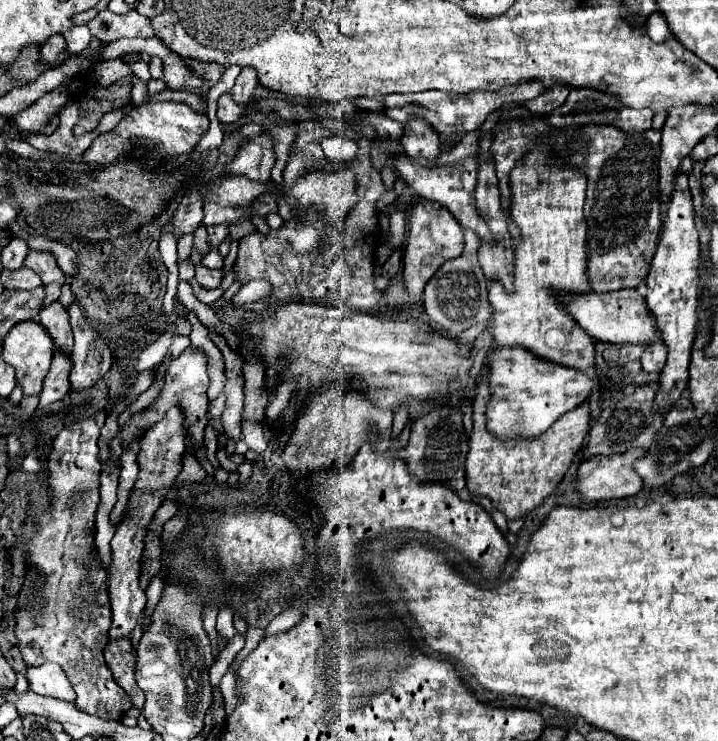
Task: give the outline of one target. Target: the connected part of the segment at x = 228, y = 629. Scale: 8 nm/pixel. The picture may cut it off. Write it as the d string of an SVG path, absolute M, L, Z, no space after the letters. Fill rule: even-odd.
M223 605L221 607L221 611L217 615L217 631L223 637L227 637L227 639L231 639L237 633L235 627L233 627L233 611L231 611L231 605Z

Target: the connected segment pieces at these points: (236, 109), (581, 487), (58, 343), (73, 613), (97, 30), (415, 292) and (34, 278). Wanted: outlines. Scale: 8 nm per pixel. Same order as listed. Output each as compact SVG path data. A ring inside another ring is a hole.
M223 93L217 103L217 119L221 123L235 123L243 111L243 105L237 105L229 93Z
M643 449L627 451L623 455L593 457L579 465L577 491L585 503L623 499L641 491L641 477L633 469L633 461L643 457Z
M51 303L39 311L39 323L45 327L45 331L49 331L49 337L55 343L55 351L71 357L73 331L69 325L67 309L61 303Z
M99 411L87 419L79 419L65 427L53 441L53 451L49 455L49 511L39 519L39 531L25 543L25 563L27 575L17 595L15 607L15 637L19 641L19 651L27 665L37 667L45 661L55 661L67 673L77 697L75 707L89 715L99 715L101 719L119 721L129 709L131 699L115 683L111 669L103 659L103 649L109 641L111 629L111 603L107 591L107 571L99 565L93 555L95 537L95 511L99 505L99 475L101 463L97 459L97 437L105 423L105 413Z
M109 9L99 11L95 19L87 23L91 29L91 35L101 39L103 43L111 43L123 37L155 37L155 31L151 29L151 23L147 17L139 15L137 11L129 11L127 15L117 15Z
M421 199L409 213L409 233L407 233L407 245L403 255L403 283L409 295L415 299L421 299L423 289L431 275L447 261L455 259L455 255L461 255L463 251L463 227L455 221L455 217L437 203L427 203Z
M21 267L21 269L15 269L15 271L3 271L1 273L1 281L7 289L35 289L35 287L41 287L41 279L39 275L35 275L35 271L27 269L27 267Z

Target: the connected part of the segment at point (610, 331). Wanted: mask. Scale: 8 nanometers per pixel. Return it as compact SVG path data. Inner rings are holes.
M623 289L615 291L611 295L603 293L591 293L591 295L579 295L579 299L567 299L567 311L575 315L575 321L595 339L607 341L607 343L655 343L659 341L655 319L651 311L647 309L647 303L637 289Z

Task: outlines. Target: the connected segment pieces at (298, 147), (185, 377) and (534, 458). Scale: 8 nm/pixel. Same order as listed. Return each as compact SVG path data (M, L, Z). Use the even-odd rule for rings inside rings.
M299 121L297 123L297 137L289 151L289 161L283 171L285 187L291 189L291 185L297 181L299 175L305 171L335 171L335 161L327 161L327 157L321 151L321 139L329 137L331 131L323 129L317 121Z
M187 347L177 359L173 359L165 371L165 379L163 379L163 387L159 391L159 395L153 399L153 403L149 403L145 409L133 413L129 417L129 421L125 423L123 431L121 431L121 447L123 451L129 447L129 443L133 439L139 439L143 437L155 423L159 423L165 413L171 409L171 407L179 407L185 415L185 421L183 421L183 427L187 431L187 435L193 439L193 451L199 451L201 445L203 445L203 431L207 427L207 407L209 407L209 401L207 401L207 387L209 387L209 375L207 375L207 357L203 355L201 349L193 349L193 347Z
M479 387L473 401L473 433L469 441L469 453L465 461L465 479L471 493L479 493L491 499L497 511L501 511L509 521L523 517L525 513L539 507L559 485L567 473L573 457L583 445L589 431L589 403L565 413L549 427L541 437L533 441L495 439L485 429L485 407L489 403L489 389Z

